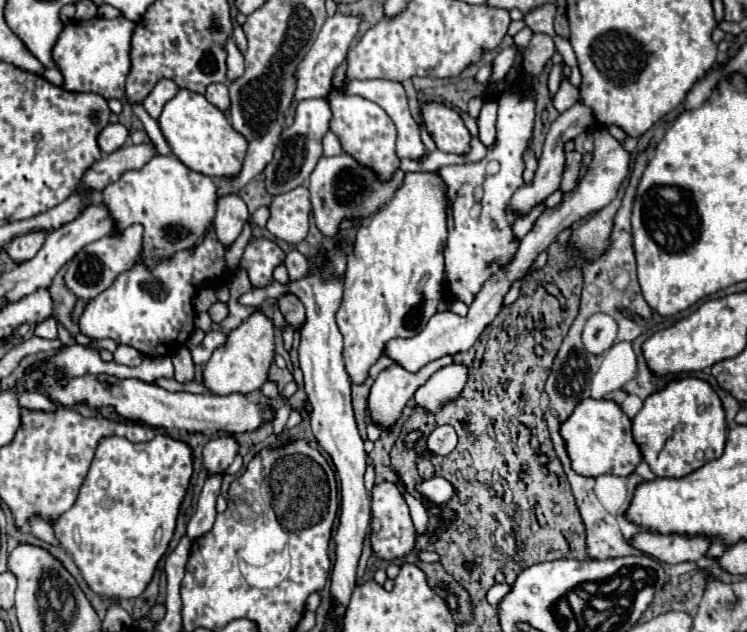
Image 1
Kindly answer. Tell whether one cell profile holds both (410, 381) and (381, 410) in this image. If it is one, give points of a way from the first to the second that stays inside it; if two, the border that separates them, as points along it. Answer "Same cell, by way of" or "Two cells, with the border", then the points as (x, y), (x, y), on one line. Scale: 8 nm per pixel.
Same cell, by way of (407, 393)

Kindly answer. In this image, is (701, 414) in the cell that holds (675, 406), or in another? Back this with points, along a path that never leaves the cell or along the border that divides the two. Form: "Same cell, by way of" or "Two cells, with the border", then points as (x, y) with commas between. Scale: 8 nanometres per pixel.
Same cell, by way of (703, 421)

